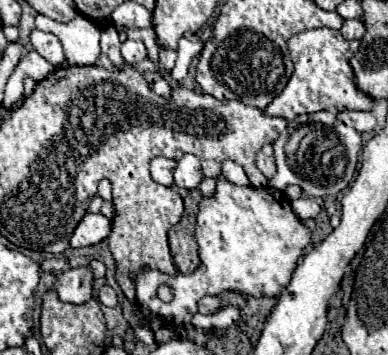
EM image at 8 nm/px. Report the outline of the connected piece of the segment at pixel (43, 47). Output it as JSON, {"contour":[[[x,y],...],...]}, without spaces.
{"contour":[[[32,30],[30,32],[30,44],[44,60],[48,60],[52,64],[62,64],[64,62],[62,44],[54,34],[42,32],[42,30]]]}

